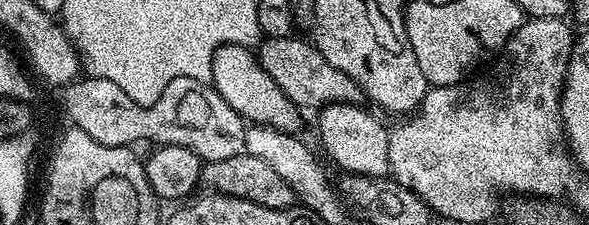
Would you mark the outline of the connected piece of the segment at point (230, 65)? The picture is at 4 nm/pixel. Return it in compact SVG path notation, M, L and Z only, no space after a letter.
M228 42L216 50L212 60L212 86L247 123L281 132L296 131L299 107L279 88L276 80L264 72L253 49L237 42Z

